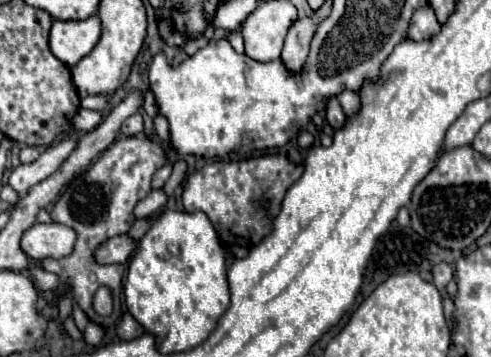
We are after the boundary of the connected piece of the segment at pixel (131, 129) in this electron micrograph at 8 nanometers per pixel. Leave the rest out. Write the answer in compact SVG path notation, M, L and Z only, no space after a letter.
M140 113L128 117L128 119L124 121L124 125L122 125L122 133L124 133L124 135L136 135L136 133L140 133L140 131L144 131L144 119L142 119Z

